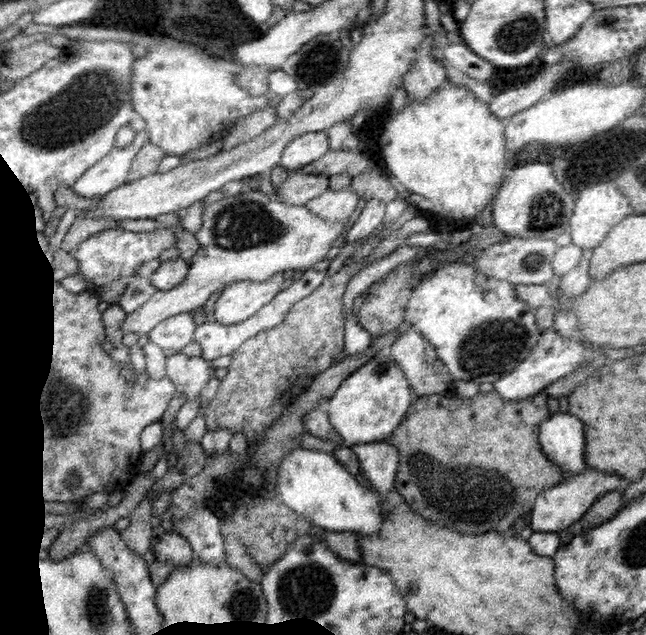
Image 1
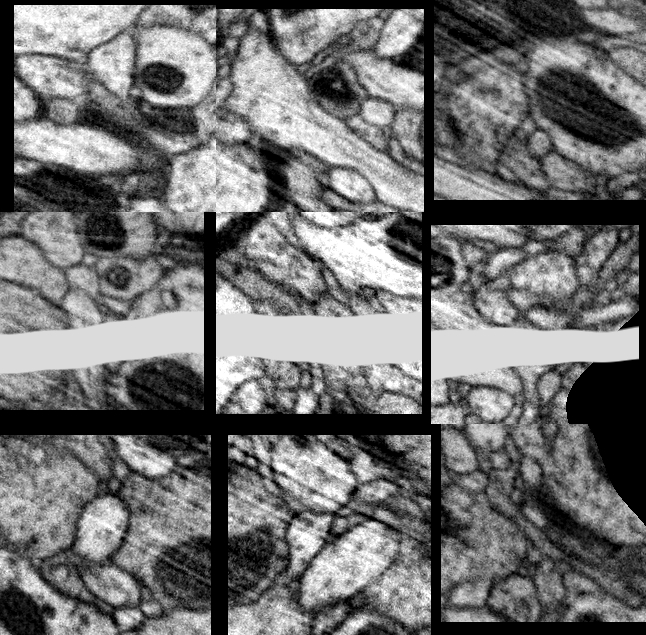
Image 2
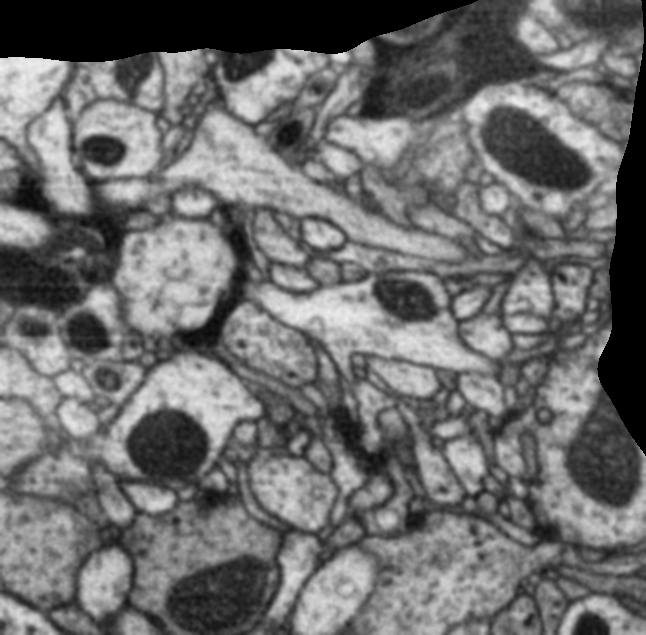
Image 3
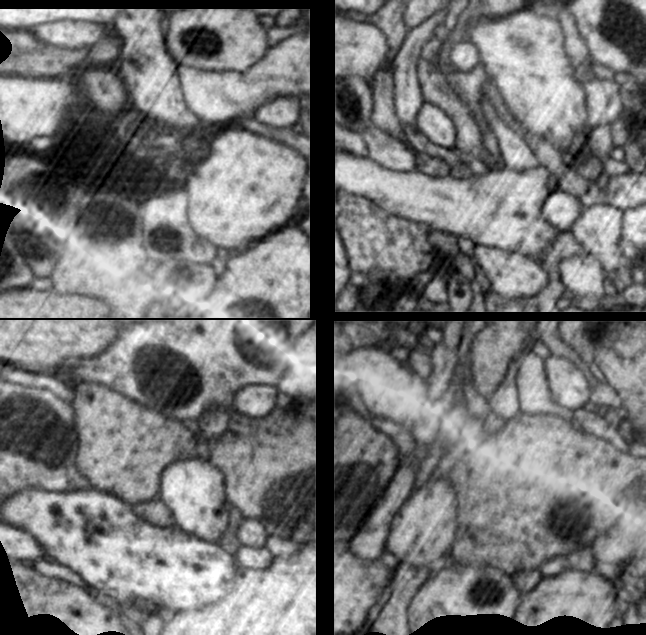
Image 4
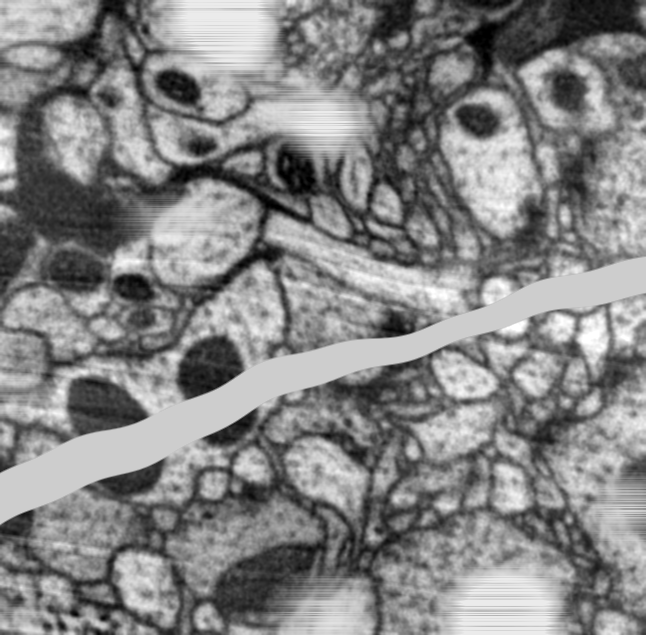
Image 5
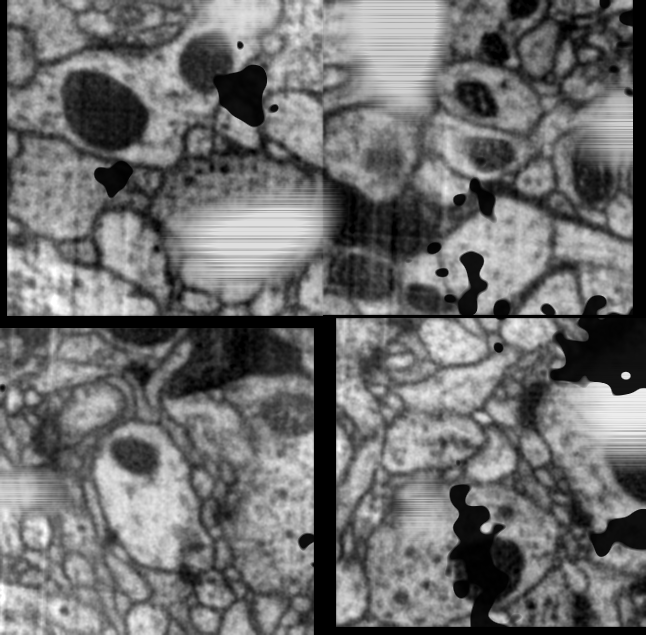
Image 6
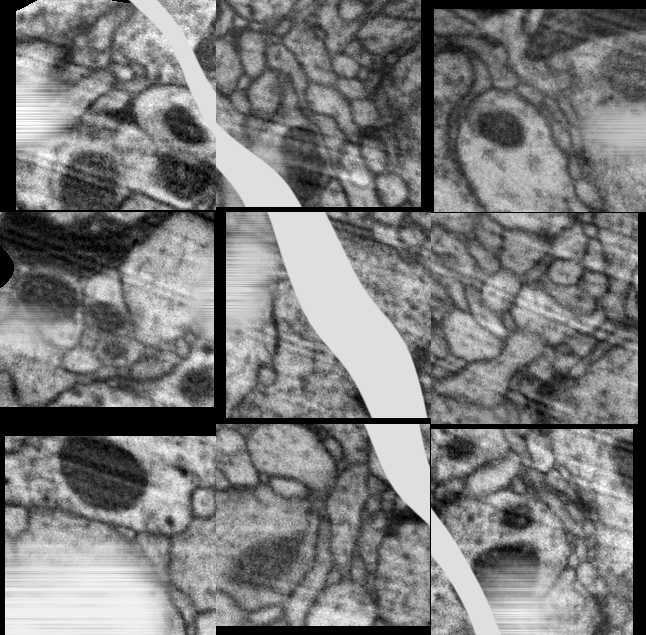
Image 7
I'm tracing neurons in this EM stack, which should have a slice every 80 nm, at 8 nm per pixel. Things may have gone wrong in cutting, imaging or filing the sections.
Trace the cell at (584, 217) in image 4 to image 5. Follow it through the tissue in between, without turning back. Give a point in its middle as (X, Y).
(560, 327)

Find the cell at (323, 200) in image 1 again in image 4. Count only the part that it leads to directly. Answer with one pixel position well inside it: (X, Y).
(394, 156)

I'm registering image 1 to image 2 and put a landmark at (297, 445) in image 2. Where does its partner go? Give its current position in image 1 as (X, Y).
(385, 372)

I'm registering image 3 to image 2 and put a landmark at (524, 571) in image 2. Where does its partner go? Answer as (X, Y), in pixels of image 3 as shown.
(521, 589)

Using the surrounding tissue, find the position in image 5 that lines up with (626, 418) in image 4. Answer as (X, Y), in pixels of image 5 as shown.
(574, 524)

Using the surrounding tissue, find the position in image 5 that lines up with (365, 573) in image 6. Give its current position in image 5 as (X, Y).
(372, 604)

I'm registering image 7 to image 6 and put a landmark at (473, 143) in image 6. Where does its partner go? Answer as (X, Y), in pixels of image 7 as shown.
(171, 168)

